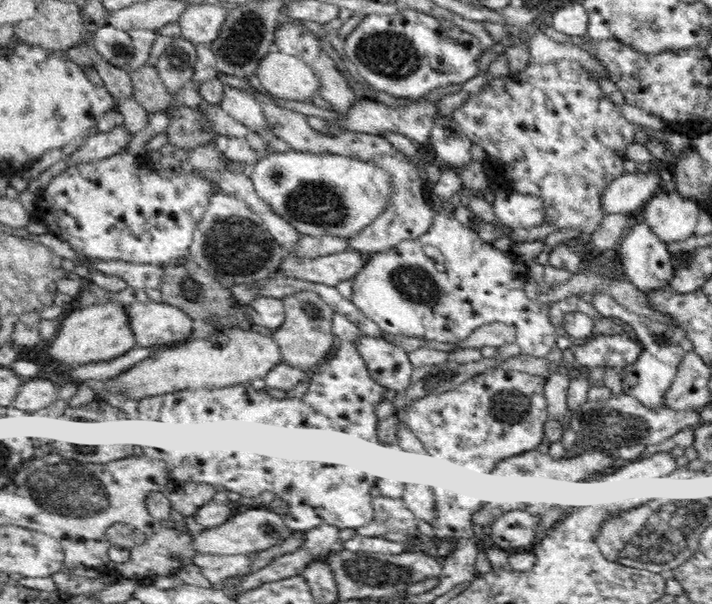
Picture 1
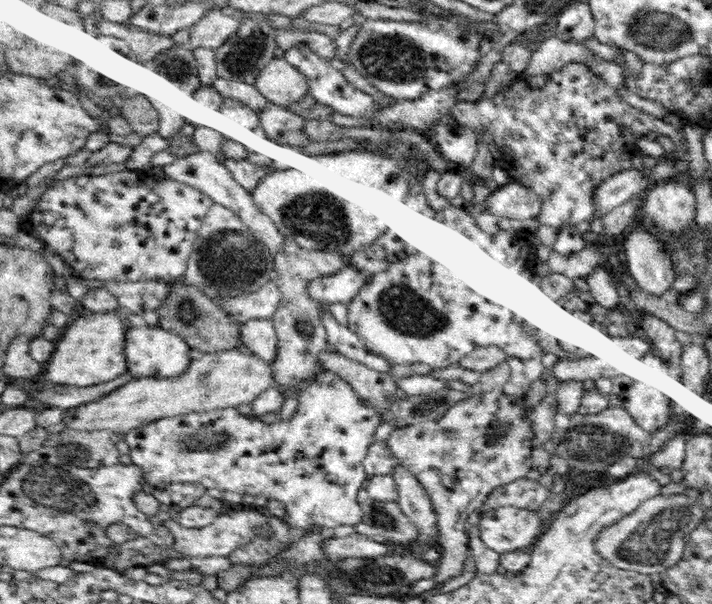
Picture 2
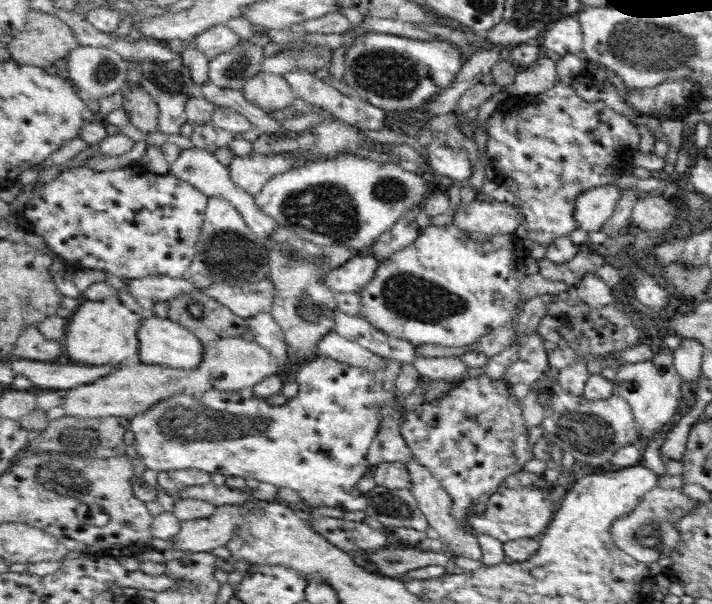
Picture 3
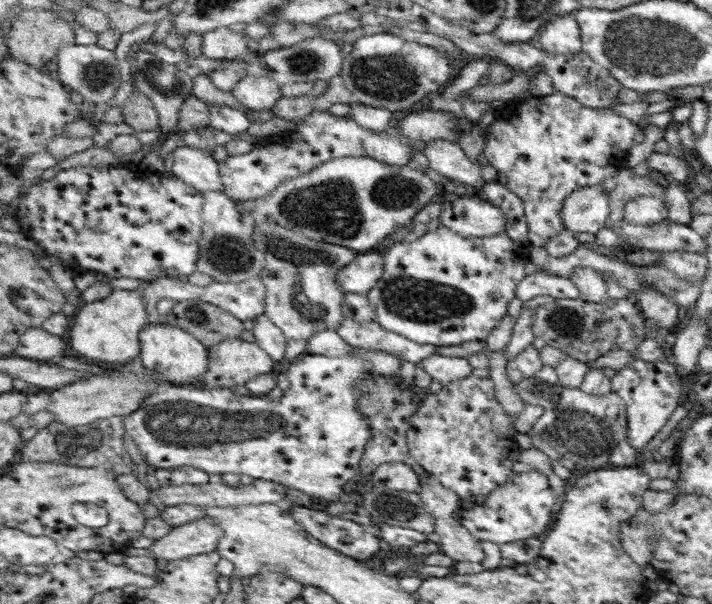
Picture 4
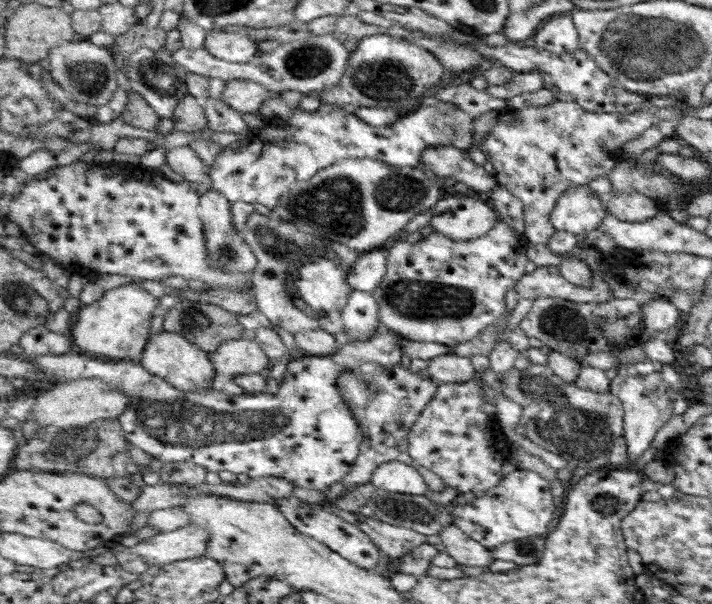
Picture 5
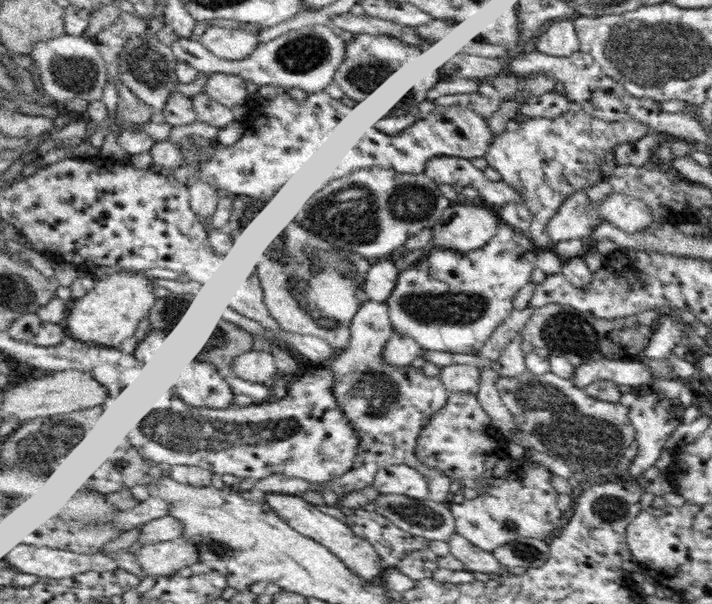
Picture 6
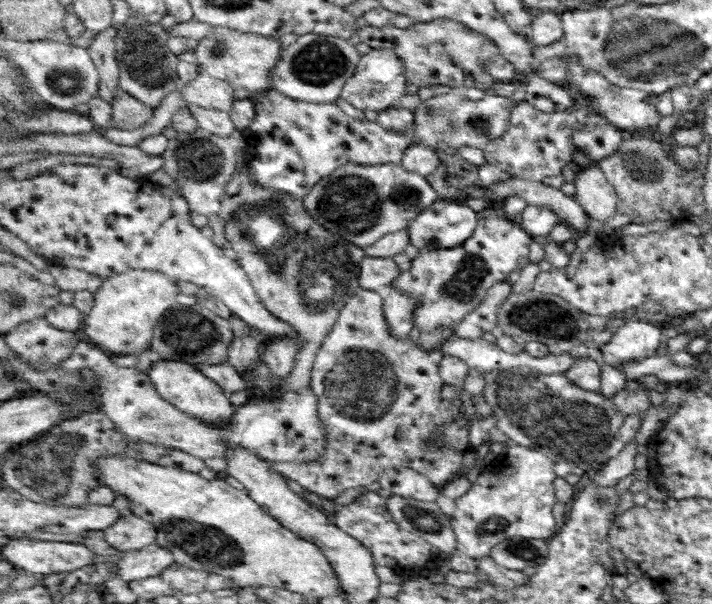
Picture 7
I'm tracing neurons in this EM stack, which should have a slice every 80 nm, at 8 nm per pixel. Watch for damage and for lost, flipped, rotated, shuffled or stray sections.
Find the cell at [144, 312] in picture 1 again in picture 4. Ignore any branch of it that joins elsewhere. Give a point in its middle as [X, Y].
[175, 353]

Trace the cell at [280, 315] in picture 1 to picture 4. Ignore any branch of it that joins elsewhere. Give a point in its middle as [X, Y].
[273, 341]

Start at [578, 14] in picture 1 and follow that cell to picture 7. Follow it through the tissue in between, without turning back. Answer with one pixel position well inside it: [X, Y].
[548, 28]

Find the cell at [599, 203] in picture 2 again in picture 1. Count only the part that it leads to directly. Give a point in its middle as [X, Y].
[631, 192]

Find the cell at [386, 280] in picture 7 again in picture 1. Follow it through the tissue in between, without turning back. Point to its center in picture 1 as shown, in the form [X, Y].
[331, 271]

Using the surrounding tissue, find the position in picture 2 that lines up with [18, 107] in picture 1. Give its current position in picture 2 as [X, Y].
[13, 130]

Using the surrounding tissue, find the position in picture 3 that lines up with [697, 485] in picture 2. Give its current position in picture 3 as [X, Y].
[703, 475]

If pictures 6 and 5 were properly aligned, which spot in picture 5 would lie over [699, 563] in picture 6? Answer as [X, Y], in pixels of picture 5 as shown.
[692, 557]

